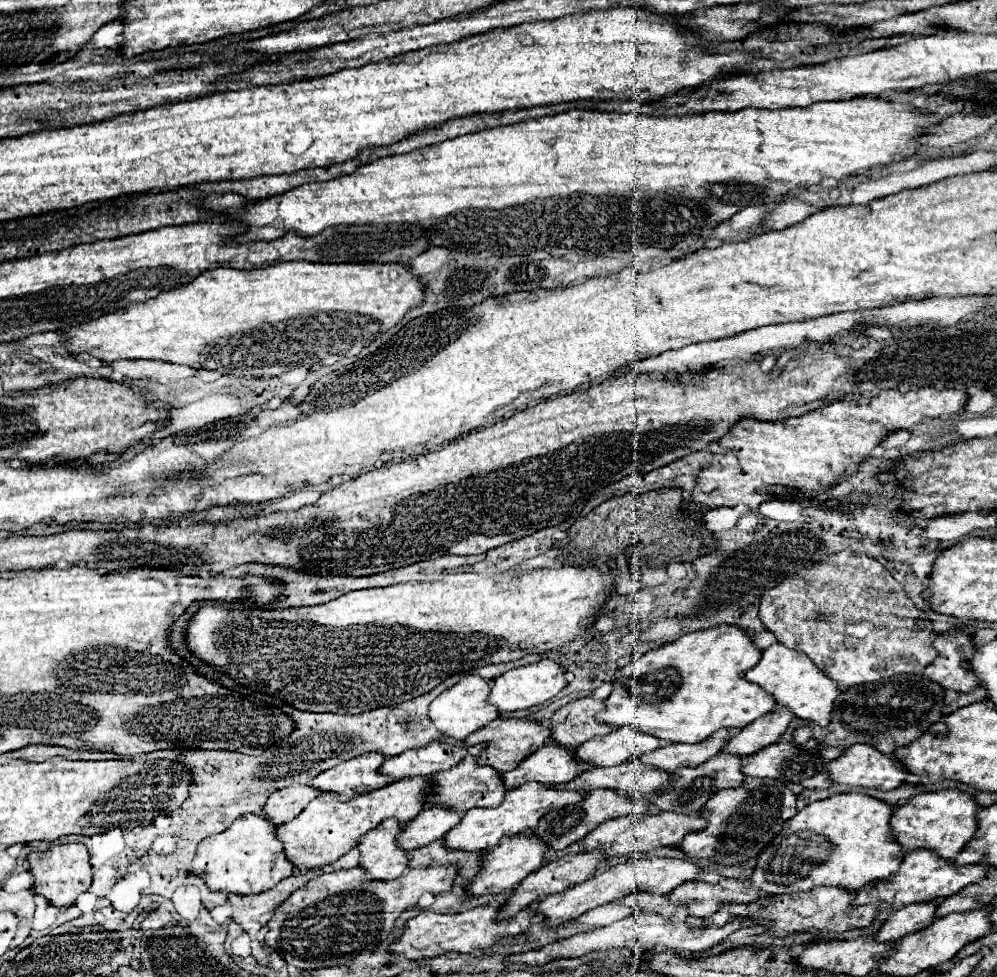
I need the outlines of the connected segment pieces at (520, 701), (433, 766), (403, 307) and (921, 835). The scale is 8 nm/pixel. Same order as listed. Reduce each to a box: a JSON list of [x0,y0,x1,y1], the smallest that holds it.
[[490,660,566,712],[380,742,484,780],[62,262,422,378],[890,790,978,862]]

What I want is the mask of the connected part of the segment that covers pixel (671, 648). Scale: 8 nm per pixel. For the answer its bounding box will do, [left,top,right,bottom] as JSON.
[596,626,776,744]

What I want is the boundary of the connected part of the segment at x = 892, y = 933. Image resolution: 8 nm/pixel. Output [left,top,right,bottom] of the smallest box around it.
[874,902,936,942]

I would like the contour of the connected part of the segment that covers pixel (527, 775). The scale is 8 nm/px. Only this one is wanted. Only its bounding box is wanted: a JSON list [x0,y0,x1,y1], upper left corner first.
[502,746,590,790]

